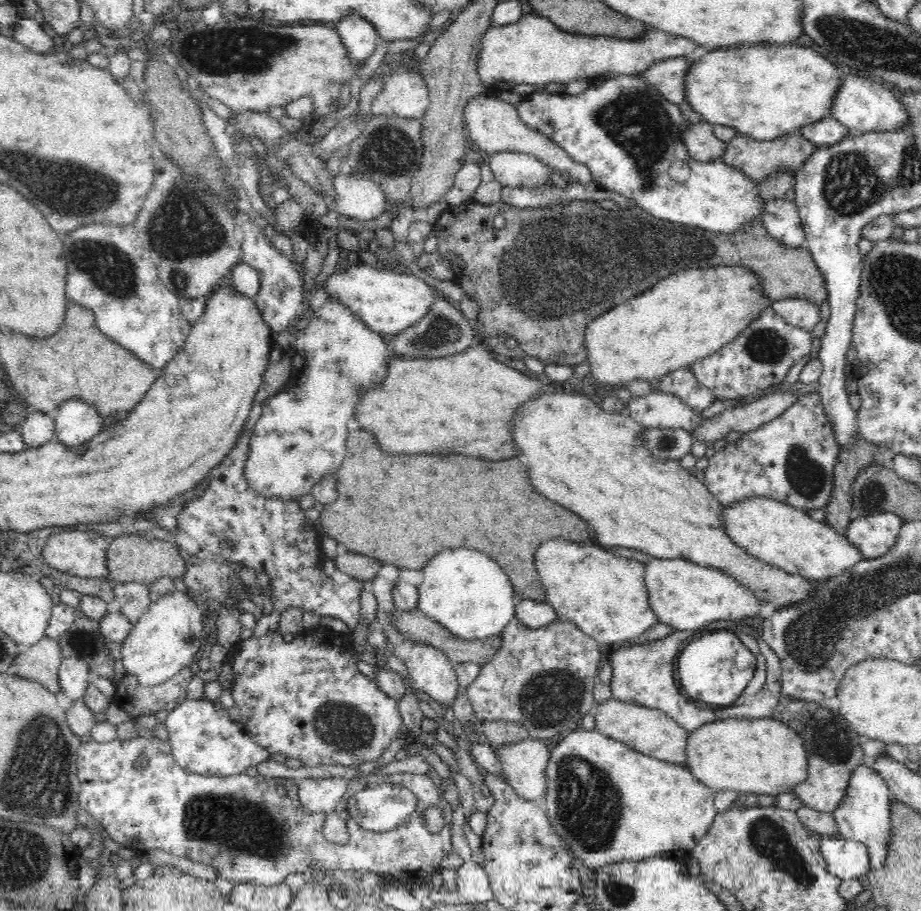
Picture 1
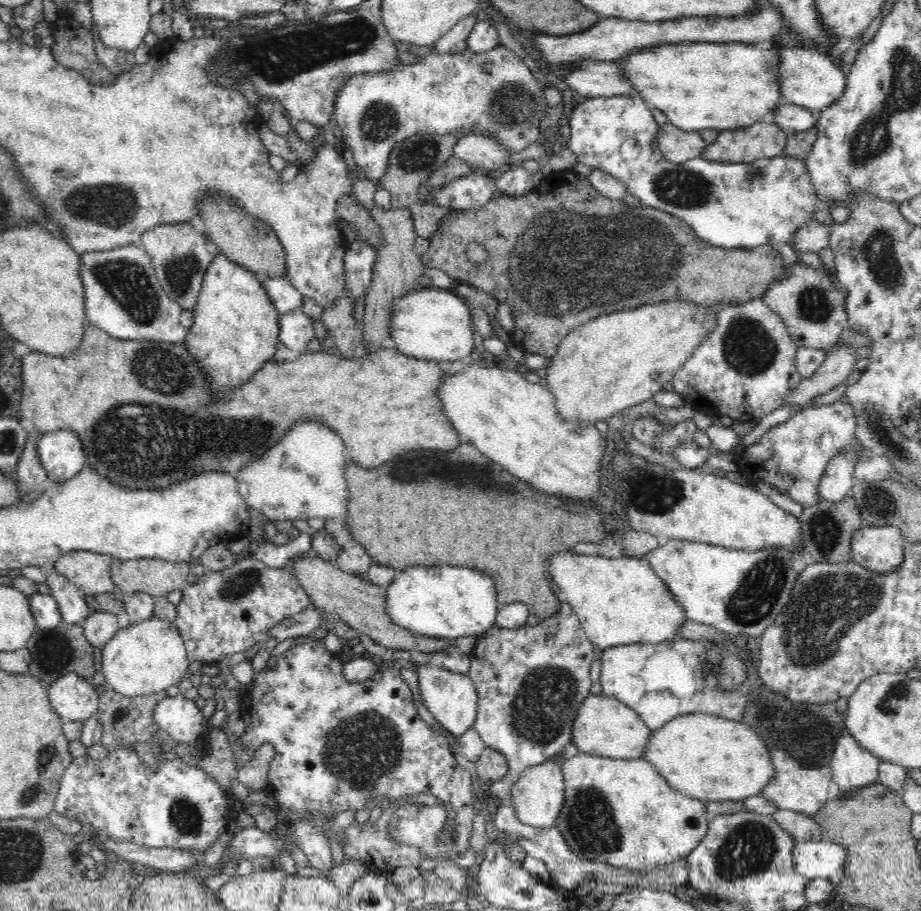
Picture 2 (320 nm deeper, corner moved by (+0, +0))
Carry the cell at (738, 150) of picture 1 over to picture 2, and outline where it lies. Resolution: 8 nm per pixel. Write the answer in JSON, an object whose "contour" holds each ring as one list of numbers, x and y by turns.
{"contour":[[760,120,740,129,719,131,700,158,714,162,750,163,760,158,772,158,784,152,787,133,770,120]]}

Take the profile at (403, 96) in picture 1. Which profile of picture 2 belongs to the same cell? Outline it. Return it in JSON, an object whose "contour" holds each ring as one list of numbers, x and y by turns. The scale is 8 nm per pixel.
{"contour":[[498,46,492,50,481,53,474,53,474,51,468,48,460,51,458,54,438,54,432,52,427,56,419,57,414,63,400,64,391,70,376,70,376,72,357,73,348,76,348,81,344,82,343,86,340,86,332,116,336,129,339,130,352,149,355,164,360,175,363,178,377,182,388,170,389,154,396,146,396,143,402,142,412,135,447,135,450,133,464,133,479,130,482,134,494,138,494,141,498,141,506,151,510,151,510,154,524,150,527,146,539,140,540,122,542,122,550,108,545,100,545,89,547,87,548,85,544,84,544,80,538,79,536,76,532,75,532,70,530,70,520,57,504,46]]}

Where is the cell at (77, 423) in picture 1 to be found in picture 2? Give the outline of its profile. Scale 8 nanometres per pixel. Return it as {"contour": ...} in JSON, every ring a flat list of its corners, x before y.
{"contour":[[70,429,41,435,37,446,41,466,45,469,49,481,67,482,84,468,87,454,83,442]]}

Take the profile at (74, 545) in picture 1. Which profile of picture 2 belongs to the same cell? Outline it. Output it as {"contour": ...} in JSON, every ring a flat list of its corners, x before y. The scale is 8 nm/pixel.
{"contour":[[75,550,63,554,55,563,55,569,72,582,85,596,116,592,111,578,110,555]]}

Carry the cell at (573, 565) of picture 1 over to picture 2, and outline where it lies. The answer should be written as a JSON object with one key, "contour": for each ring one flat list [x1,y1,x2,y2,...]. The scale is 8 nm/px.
{"contour":[[560,554,550,560,548,572,552,574,551,584,557,592,565,596,565,601,578,615,586,636,600,650,620,645,636,643,659,643,675,641,687,620,683,608,667,589,666,583,654,572,646,558,634,558,622,555,620,558,608,558,587,554]]}

